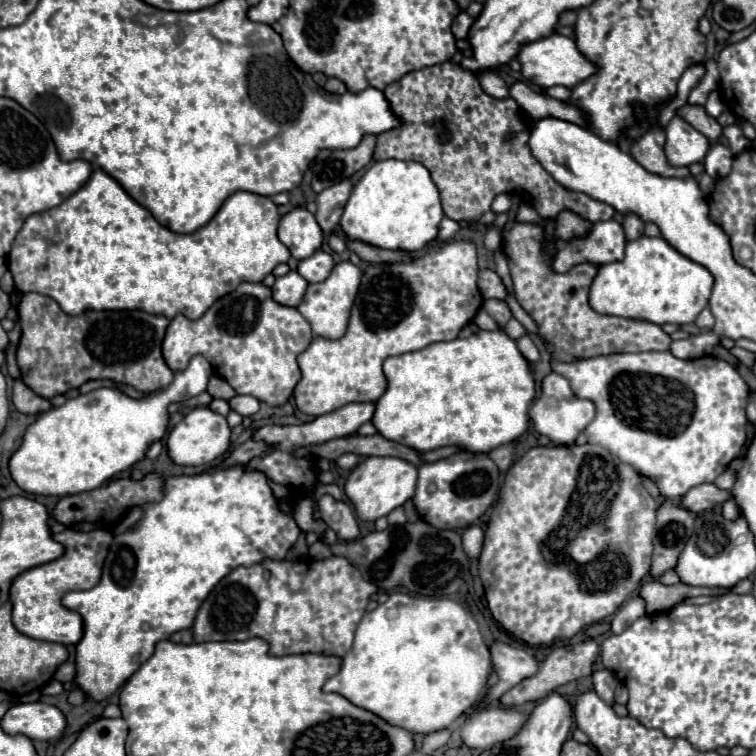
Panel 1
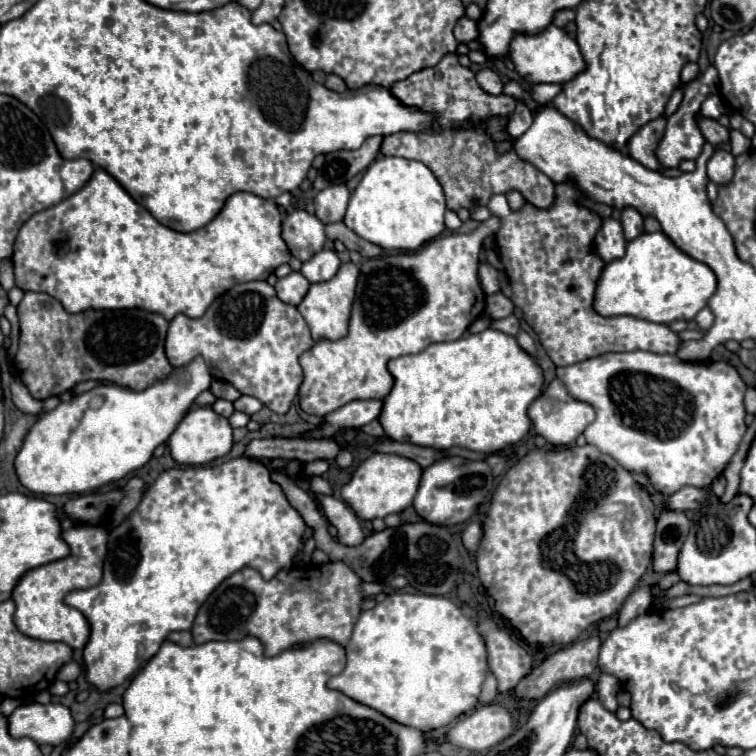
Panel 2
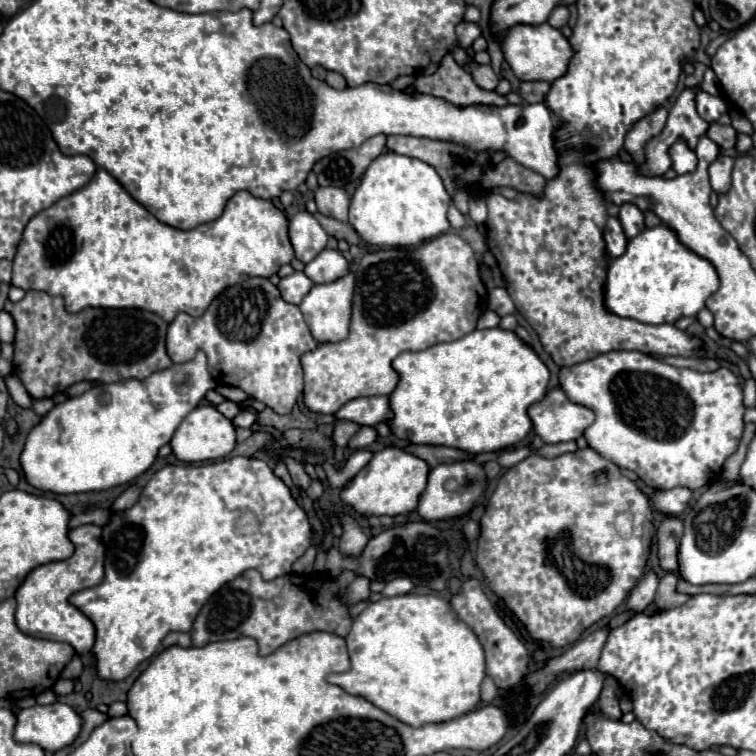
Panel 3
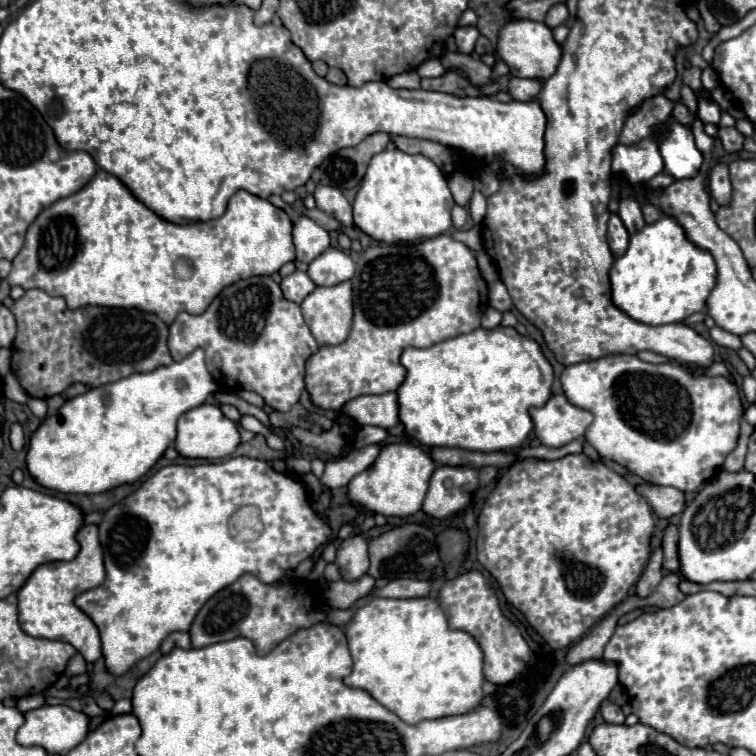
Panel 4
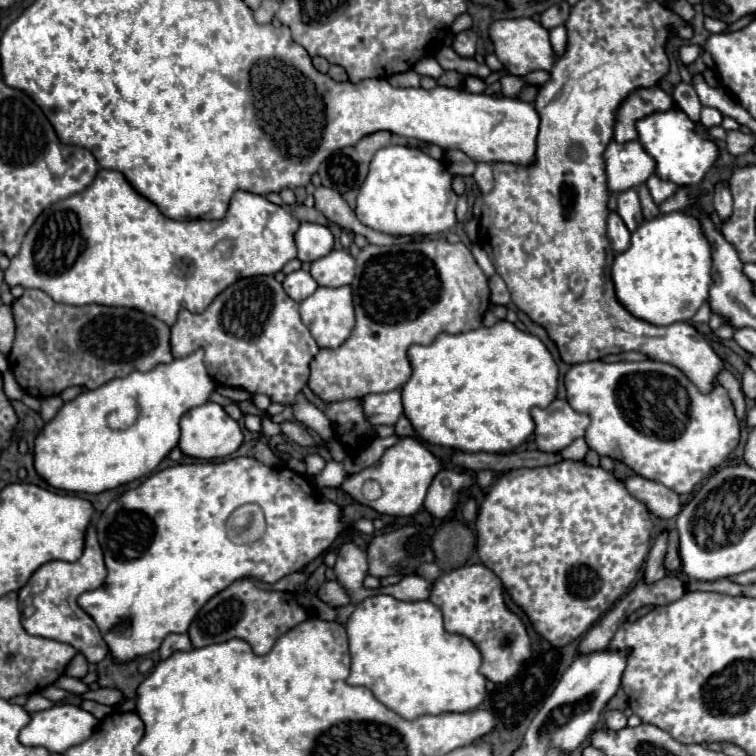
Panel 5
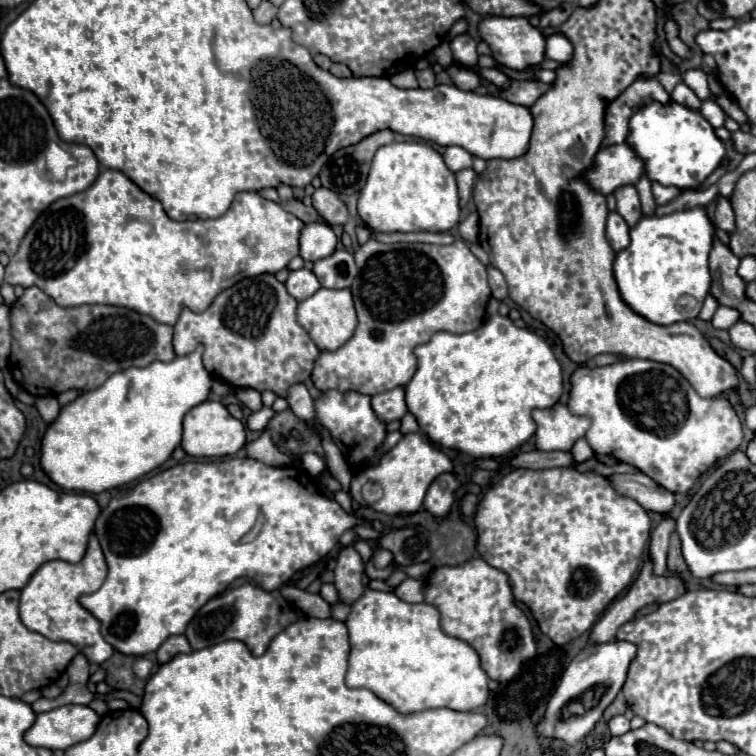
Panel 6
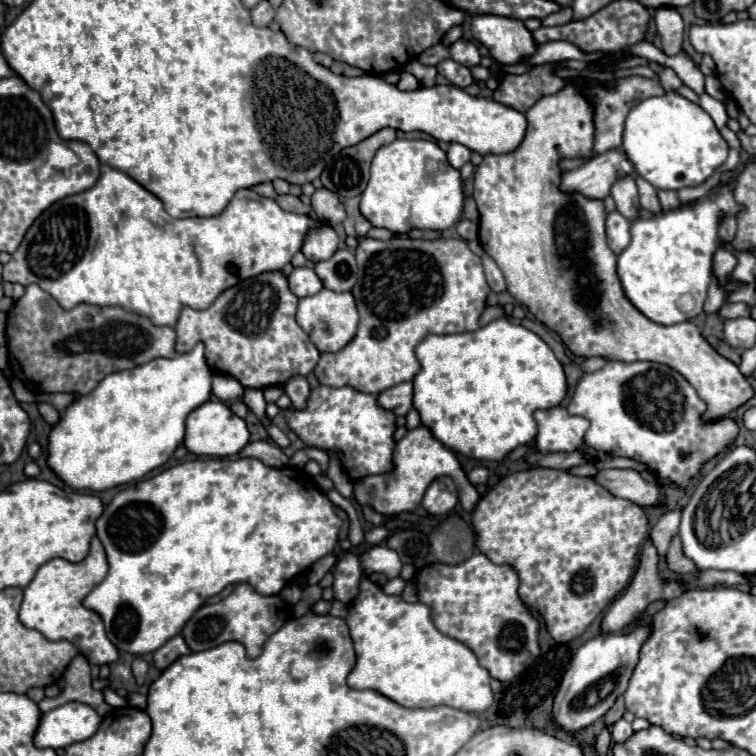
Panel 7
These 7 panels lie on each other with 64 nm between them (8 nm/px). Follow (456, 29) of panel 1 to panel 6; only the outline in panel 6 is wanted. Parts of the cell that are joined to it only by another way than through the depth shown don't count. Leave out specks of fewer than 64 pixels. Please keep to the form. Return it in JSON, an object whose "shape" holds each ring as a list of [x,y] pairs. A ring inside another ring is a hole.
{"shape":[[[460,34],[450,42],[454,60],[464,64],[464,66],[476,66],[478,64],[478,52],[476,52],[476,42],[468,34]]]}

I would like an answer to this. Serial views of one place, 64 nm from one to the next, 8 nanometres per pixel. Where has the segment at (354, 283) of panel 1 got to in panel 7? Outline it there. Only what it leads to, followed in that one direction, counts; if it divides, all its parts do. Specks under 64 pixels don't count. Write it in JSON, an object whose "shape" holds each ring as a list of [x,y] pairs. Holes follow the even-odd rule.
{"shape":[[[322,288],[318,294],[300,300],[296,320],[304,328],[304,332],[308,336],[312,336],[310,340],[312,340],[312,344],[320,352],[338,352],[356,334],[356,328],[358,328],[358,310],[356,310],[354,296],[350,292],[332,292],[328,288]]]}

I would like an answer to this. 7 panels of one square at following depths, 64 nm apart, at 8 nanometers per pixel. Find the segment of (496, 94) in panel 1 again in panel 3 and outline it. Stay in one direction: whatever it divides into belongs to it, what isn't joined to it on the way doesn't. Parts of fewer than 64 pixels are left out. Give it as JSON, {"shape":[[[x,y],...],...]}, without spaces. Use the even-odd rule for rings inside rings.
{"shape":[[[468,58],[468,66],[470,66],[470,74],[474,78],[474,82],[484,88],[484,90],[494,90],[498,84],[498,76],[494,74],[494,70],[490,66],[482,66],[476,64],[472,58]]]}

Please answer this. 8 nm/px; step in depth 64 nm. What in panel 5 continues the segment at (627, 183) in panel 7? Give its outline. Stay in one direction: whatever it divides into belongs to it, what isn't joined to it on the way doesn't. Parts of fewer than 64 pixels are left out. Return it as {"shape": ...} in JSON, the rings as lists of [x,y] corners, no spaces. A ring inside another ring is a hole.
{"shape":[[[634,188],[624,190],[624,192],[618,194],[618,214],[622,216],[622,220],[626,222],[630,232],[634,232],[644,222],[638,192]]]}

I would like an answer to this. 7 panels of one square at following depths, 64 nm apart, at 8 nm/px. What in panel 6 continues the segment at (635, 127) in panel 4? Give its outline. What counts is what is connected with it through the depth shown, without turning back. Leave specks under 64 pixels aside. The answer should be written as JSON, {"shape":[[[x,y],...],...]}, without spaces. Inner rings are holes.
{"shape":[[[636,78],[618,98],[606,104],[604,112],[604,138],[602,146],[622,144],[628,136],[628,116],[648,100],[670,100],[670,94],[654,78]]]}

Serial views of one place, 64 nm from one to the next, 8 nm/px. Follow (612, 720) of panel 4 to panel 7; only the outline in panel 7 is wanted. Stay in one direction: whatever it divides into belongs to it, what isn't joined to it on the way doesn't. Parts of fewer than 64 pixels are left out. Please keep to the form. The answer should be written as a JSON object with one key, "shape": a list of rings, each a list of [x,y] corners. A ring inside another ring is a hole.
{"shape":[[[620,718],[620,720],[612,726],[612,740],[614,740],[616,744],[624,744],[632,734],[634,734],[634,730],[632,730],[632,726],[630,726],[624,718]]]}

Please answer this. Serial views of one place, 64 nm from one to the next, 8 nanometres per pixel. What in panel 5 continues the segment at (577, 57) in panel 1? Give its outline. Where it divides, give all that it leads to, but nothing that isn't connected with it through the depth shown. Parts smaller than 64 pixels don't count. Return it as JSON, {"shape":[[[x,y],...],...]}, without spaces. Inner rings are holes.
{"shape":[[[506,18],[506,20],[494,20],[488,28],[488,36],[494,44],[496,58],[506,66],[506,70],[514,76],[524,76],[534,70],[552,70],[552,64],[556,62],[554,50],[550,46],[548,30],[542,28],[532,18]]]}

